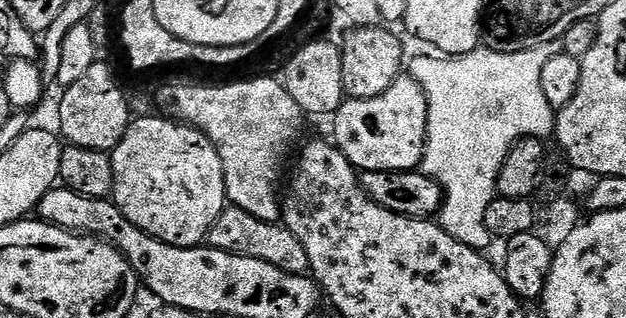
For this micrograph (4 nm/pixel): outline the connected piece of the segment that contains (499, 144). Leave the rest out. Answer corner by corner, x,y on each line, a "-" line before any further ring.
561,42
524,49
520,53
500,53
479,45
467,55
439,57
434,53
418,55
414,59
412,74
424,89
428,101
426,148
422,154
421,174
442,186
444,202
440,212
440,226
456,241
480,252
487,250
492,236
484,225
484,213
496,198
498,174
515,143
527,137
545,140
556,131
556,111
544,98
540,89
540,73
552,57
563,54

